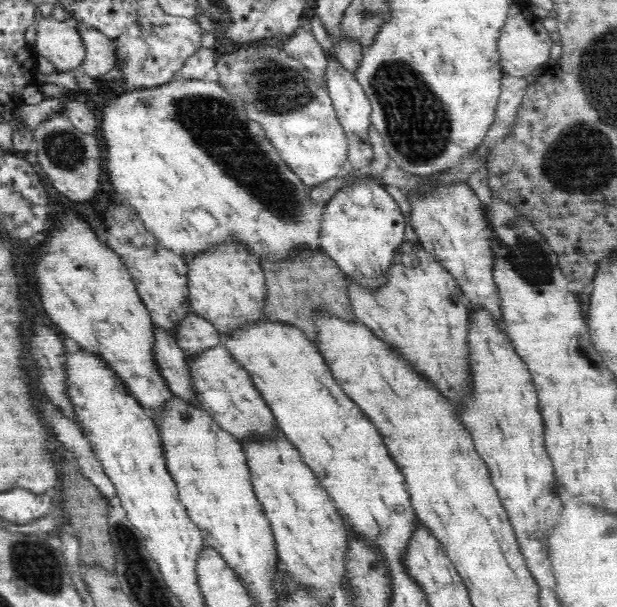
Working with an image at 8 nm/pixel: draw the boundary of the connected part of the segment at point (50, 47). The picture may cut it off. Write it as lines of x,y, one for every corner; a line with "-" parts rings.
42,18
36,23
38,55
53,63
59,73
69,73
83,66
87,52
77,26
54,18

